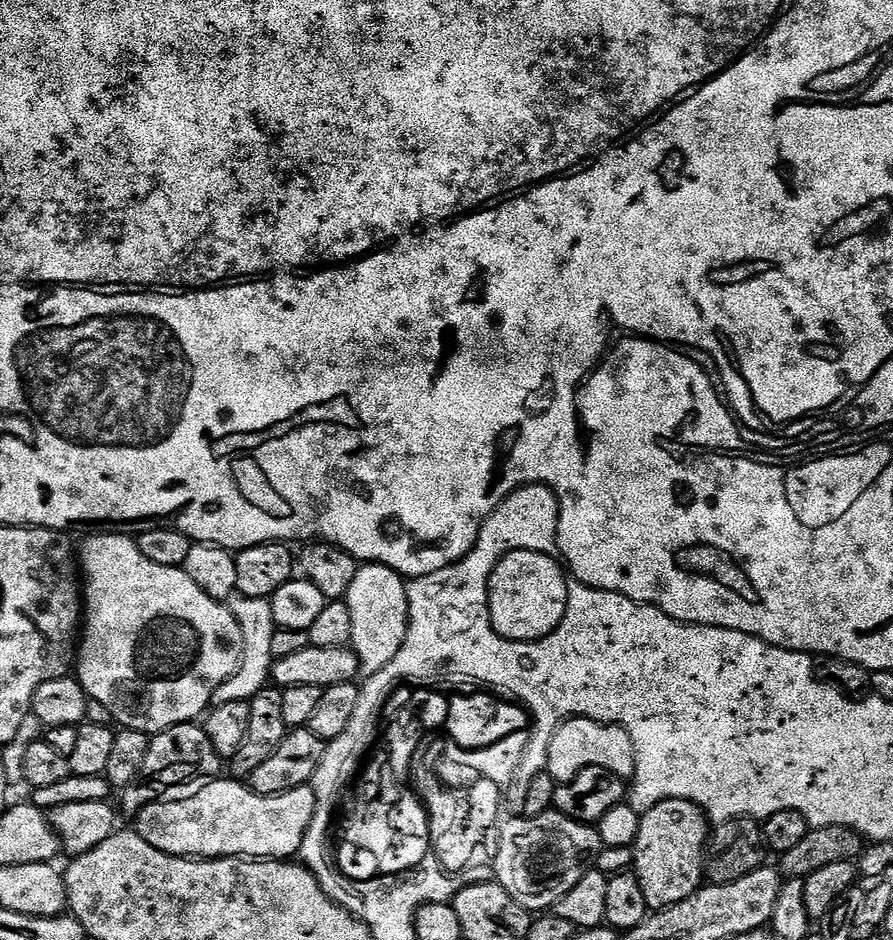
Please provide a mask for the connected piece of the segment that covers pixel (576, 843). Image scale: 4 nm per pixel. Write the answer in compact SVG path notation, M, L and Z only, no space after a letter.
M549 810L543 812L540 816L534 816L531 818L518 816L518 818L510 818L507 821L506 820L507 818L500 824L499 846L494 863L494 869L496 869L495 879L510 894L510 898L514 898L514 902L518 902L518 906L527 908L528 911L533 914L543 913L545 910L551 909L566 894L570 894L570 890L574 890L574 886L578 886L578 882L582 882L582 878L587 872L593 871L596 859L598 858L598 854L602 847L599 831L597 831L593 825L583 824L581 820L571 820L562 815L561 812L555 810Z

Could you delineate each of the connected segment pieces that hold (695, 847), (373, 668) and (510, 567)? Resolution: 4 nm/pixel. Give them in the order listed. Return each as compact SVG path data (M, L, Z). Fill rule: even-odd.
M689 800L658 802L658 806L641 815L638 838L632 848L632 863L649 909L669 908L701 888L706 880L704 858L709 839L708 817Z
M381 564L357 567L353 582L345 596L350 610L351 648L360 660L363 677L373 676L394 660L404 643L409 628L409 600L405 579Z
M510 551L491 572L488 609L492 628L508 641L536 641L549 636L562 622L568 605L568 576L553 555L538 551Z

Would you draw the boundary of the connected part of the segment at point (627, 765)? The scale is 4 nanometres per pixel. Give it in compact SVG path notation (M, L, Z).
M578 716L564 721L555 732L551 733L548 744L548 771L557 784L570 782L582 770L587 768L601 768L610 774L614 774L622 781L628 782L636 775L636 755L634 754L634 742L630 742L630 734L618 724L600 724L597 720L587 720L584 716Z

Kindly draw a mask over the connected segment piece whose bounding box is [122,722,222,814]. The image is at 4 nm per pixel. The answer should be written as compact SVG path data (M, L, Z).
M199 723L179 724L165 732L157 732L148 741L146 762L134 782L123 789L124 808L129 814L141 812L147 804L165 804L185 800L198 794L201 786L221 775L222 761L210 746L210 738Z

